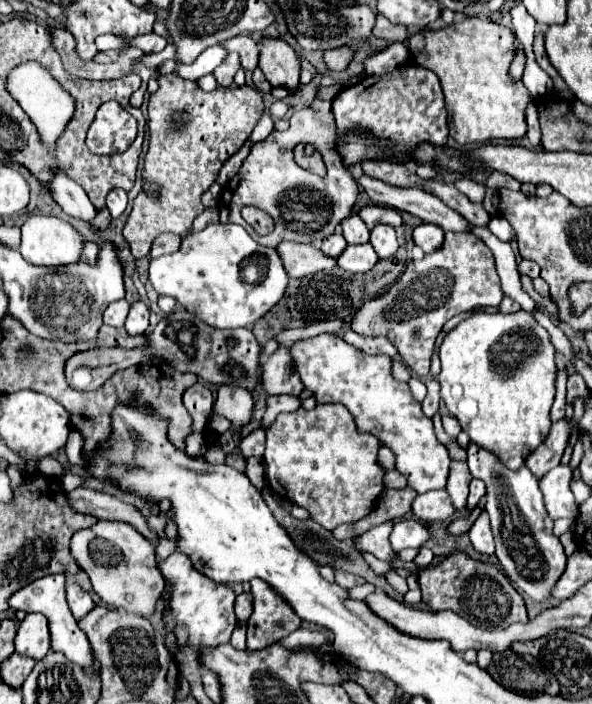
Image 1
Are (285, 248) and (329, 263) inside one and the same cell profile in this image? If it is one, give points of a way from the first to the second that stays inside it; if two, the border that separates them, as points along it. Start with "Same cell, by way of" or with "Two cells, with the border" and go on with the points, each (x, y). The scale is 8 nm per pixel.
Same cell, by way of (307, 262)

